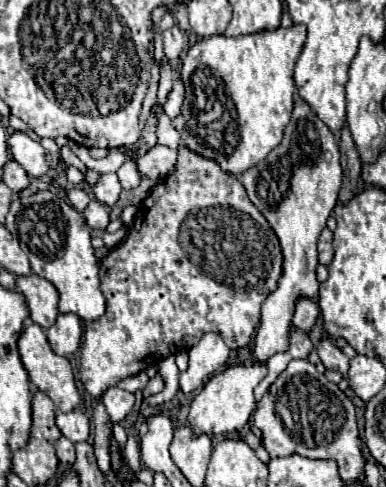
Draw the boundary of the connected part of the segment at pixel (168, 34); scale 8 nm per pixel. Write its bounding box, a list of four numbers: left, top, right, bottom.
[162,26,186,66]

